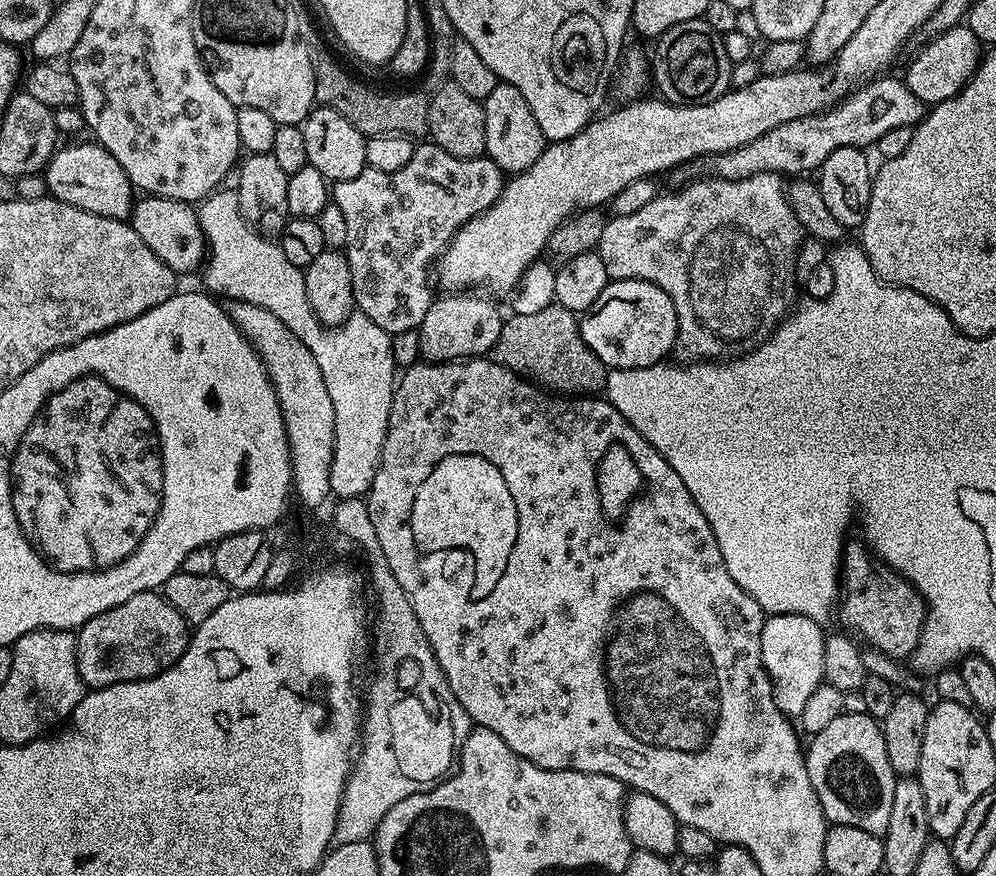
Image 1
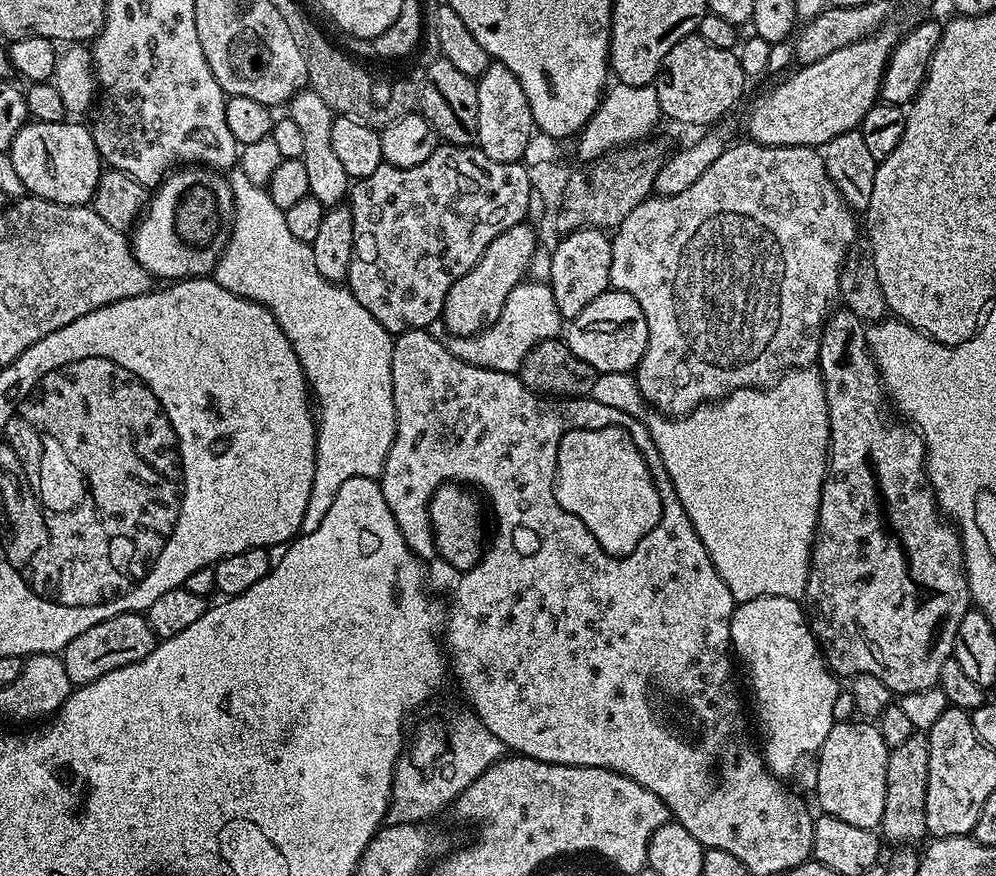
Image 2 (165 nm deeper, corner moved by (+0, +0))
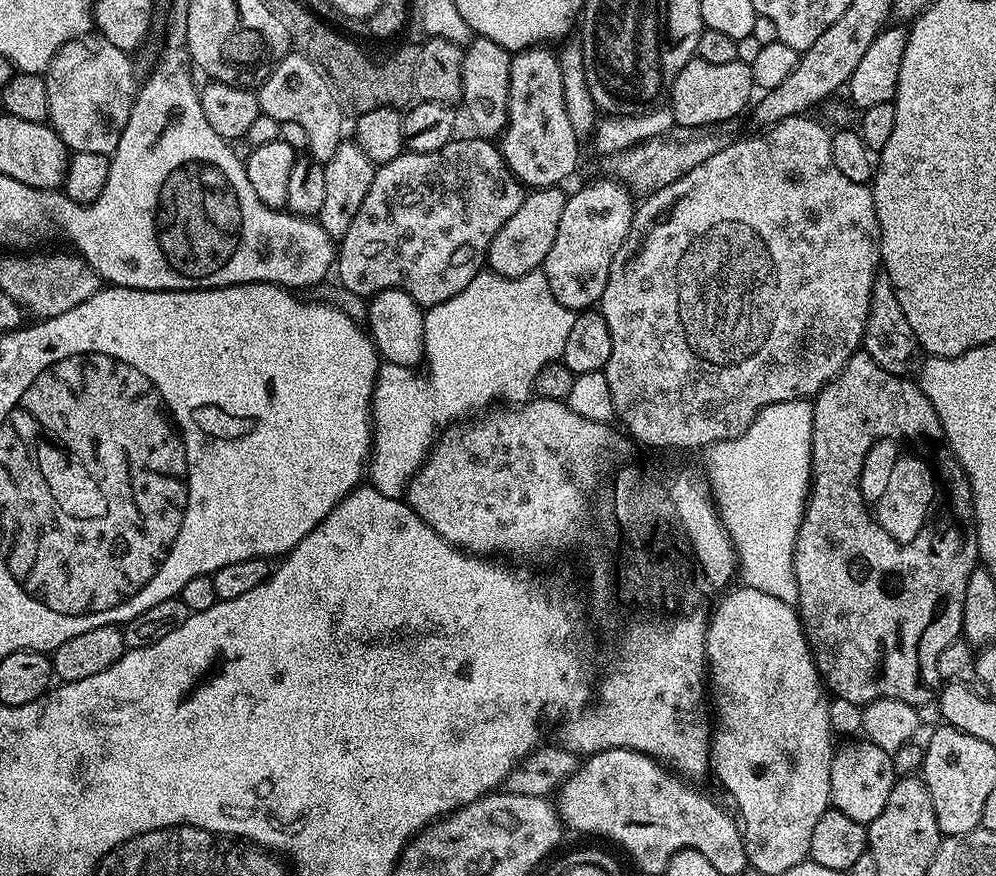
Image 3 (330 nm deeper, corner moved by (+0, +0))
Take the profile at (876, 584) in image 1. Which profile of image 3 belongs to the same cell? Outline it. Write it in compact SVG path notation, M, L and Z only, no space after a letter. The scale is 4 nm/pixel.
M863 350L856 352L849 358L844 369L840 371L840 375L834 377L834 379L815 396L811 401L811 405L812 483L808 489L808 498L804 505L804 517L800 520L800 529L796 535L796 545L794 546L792 561L794 562L794 578L798 582L798 598L796 599L798 615L801 624L804 625L804 636L808 639L808 648L812 651L812 660L816 663L816 669L820 671L820 678L825 689L827 689L827 691L837 700L845 700L851 704L863 706L870 702L874 702L878 698L898 698L907 704L923 706L927 700L935 701L937 699L938 689L942 684L940 675L938 674L938 654L942 654L942 650L946 650L946 646L950 646L950 642L954 642L961 635L962 602L966 602L966 582L970 578L972 571L978 566L980 547L976 544L976 525L974 523L974 513L972 511L972 487L968 481L968 476L962 470L960 463L956 461L956 455L948 449L948 442L944 438L944 431L940 425L938 414L934 410L930 398L926 398L926 394L920 388L919 383L908 376L890 374L890 370L882 370L882 366L878 366L878 362L874 362L870 359L867 352Z

